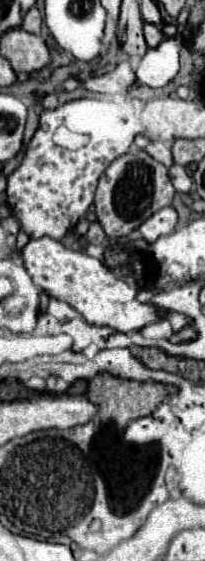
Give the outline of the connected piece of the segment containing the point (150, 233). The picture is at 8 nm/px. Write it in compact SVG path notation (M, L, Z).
M165 207L161 211L157 211L153 217L149 217L149 221L145 221L139 231L147 241L155 241L157 237L171 233L177 225L177 211L173 207Z

